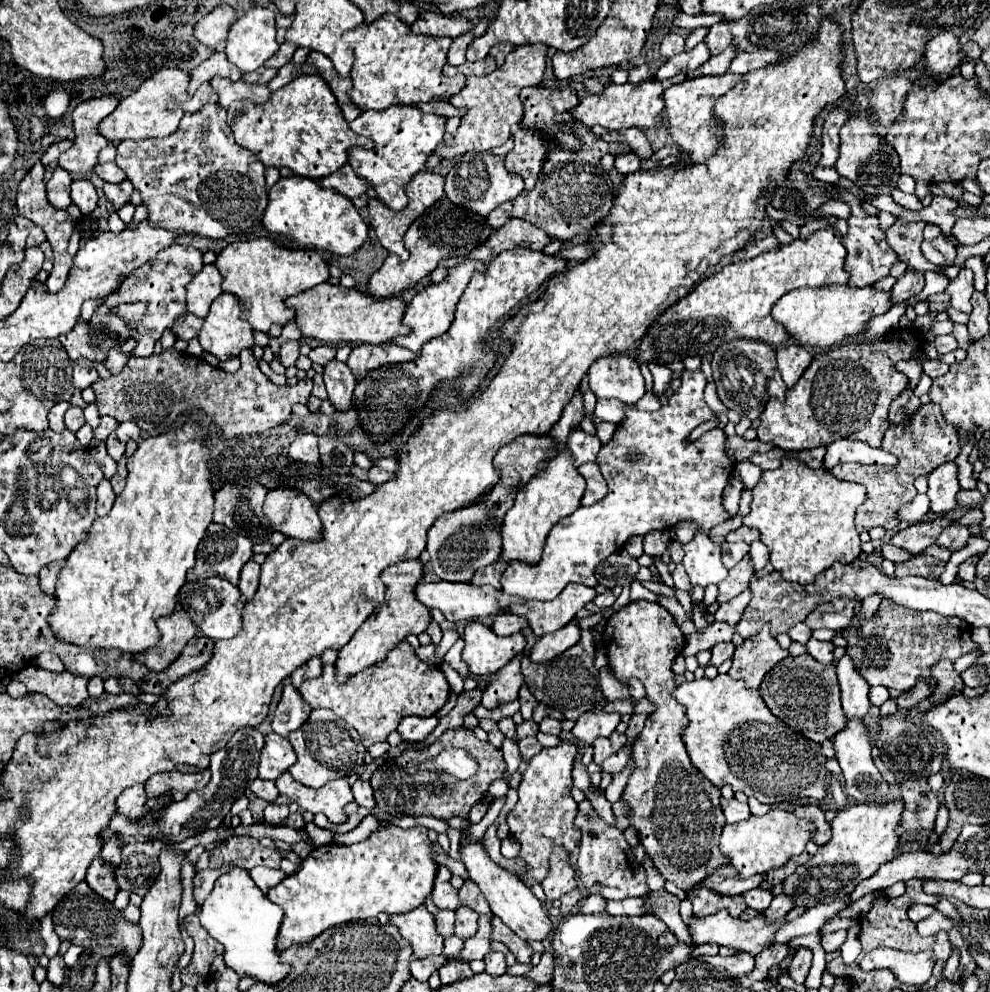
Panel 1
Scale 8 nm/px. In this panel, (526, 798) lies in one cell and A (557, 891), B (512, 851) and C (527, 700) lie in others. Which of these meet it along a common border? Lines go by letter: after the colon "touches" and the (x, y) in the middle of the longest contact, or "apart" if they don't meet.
A: touches (550, 859)
B: touches (519, 844)
C: apart

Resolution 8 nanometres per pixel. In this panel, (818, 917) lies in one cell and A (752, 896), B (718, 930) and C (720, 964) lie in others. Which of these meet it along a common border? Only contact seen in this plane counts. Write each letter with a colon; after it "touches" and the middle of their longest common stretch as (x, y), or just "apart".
A: apart
B: touches (774, 932)
C: apart

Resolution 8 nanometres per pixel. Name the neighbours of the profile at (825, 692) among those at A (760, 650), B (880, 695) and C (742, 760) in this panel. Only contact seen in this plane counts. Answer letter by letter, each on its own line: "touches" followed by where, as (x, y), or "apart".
A: touches (771, 669)
B: apart
C: touches (784, 722)

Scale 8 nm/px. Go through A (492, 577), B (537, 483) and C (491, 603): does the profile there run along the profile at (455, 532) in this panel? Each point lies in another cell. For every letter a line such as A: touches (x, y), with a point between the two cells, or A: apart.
A: touches (481, 568)
B: touches (501, 543)
C: touches (455, 581)

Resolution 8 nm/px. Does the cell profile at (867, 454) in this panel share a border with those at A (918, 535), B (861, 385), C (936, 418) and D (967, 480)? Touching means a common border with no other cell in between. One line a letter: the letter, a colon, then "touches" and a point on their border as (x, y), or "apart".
A: apart
B: touches (853, 439)
C: touches (873, 463)
D: apart

